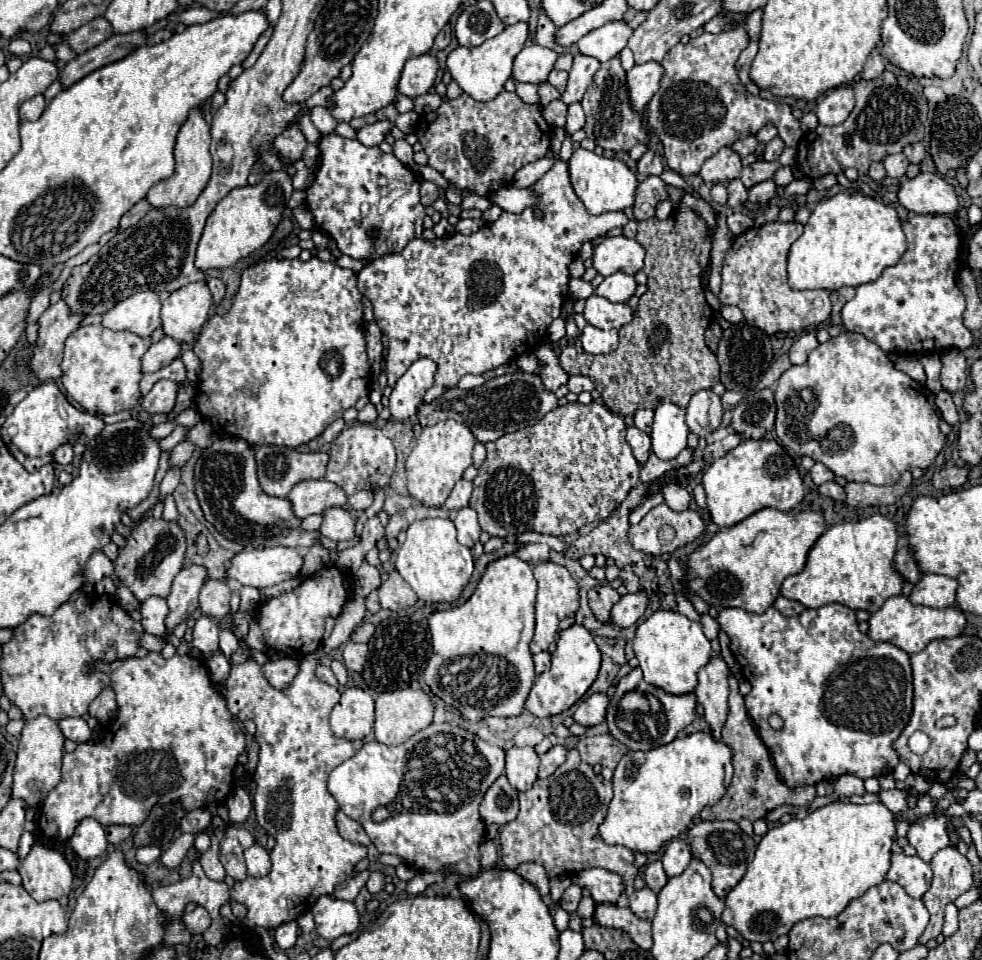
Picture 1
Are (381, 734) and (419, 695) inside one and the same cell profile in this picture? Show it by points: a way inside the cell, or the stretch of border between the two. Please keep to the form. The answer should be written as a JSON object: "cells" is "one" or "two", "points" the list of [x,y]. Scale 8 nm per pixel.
{"cells":"one","points":[[399,710]]}

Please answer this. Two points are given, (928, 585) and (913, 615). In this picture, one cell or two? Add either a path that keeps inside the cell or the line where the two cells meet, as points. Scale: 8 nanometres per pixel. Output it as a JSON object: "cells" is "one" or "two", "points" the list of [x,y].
{"cells":"two","points":[[909,598],[909,600],[913,604],[919,606],[928,606],[929,608],[936,608],[939,610],[942,610],[943,608],[950,608],[956,605]]}

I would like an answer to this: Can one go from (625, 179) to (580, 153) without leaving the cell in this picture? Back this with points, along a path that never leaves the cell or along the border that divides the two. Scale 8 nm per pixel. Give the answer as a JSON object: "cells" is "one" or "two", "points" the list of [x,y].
{"cells":"one","points":[[611,188]]}

